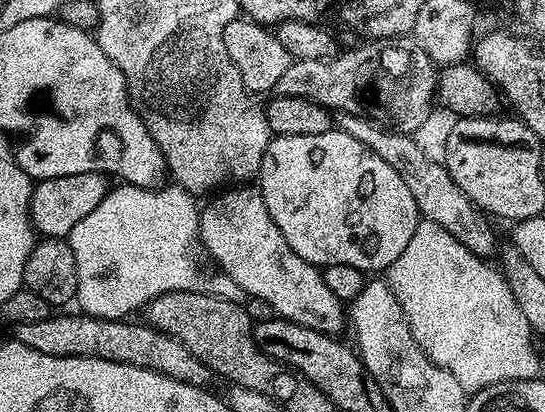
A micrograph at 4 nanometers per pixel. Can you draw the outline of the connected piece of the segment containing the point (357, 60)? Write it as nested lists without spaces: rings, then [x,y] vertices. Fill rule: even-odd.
[[[407,35],[405,37],[387,37],[385,39],[374,39],[369,43],[362,43],[366,45],[358,45],[355,49],[350,49],[345,53],[345,51],[339,52],[337,55],[330,58],[329,61],[321,61],[320,59],[304,59],[303,61],[295,61],[291,60],[290,66],[288,67],[288,71],[284,71],[283,77],[280,78],[280,83],[278,84],[278,88],[276,90],[277,96],[280,97],[303,97],[304,99],[312,99],[316,103],[320,103],[323,107],[331,111],[337,111],[338,113],[351,113],[352,115],[356,115],[357,117],[369,117],[372,121],[377,121],[389,128],[397,129],[399,133],[409,133],[411,135],[417,134],[417,129],[421,127],[422,124],[425,123],[426,120],[430,117],[430,112],[433,111],[434,105],[436,106],[436,62],[430,58],[429,55],[424,51],[424,47],[420,47],[417,41],[414,40],[413,36]]]

